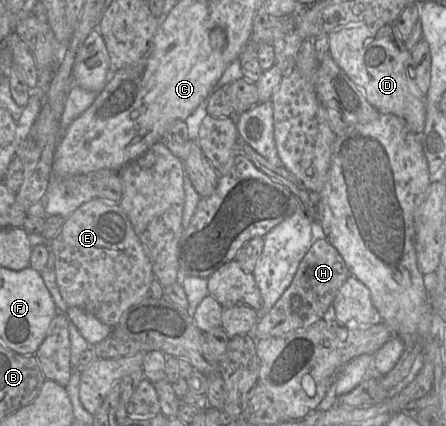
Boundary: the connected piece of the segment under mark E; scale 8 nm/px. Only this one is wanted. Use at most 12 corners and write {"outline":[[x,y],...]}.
{"outline":[[120,203],[78,207],[49,243],[67,306],[113,327],[149,294]]}

